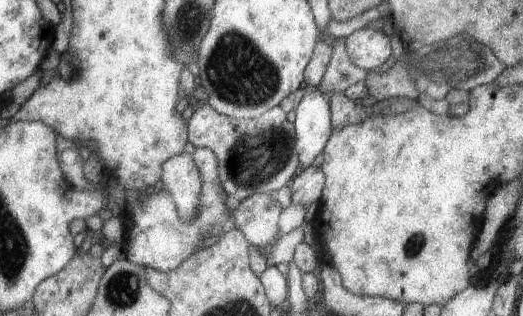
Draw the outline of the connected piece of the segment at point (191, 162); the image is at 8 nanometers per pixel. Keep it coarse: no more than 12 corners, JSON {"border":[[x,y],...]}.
{"border":[[194,155],[162,165],[162,190],[183,220],[200,211],[203,187]]}

